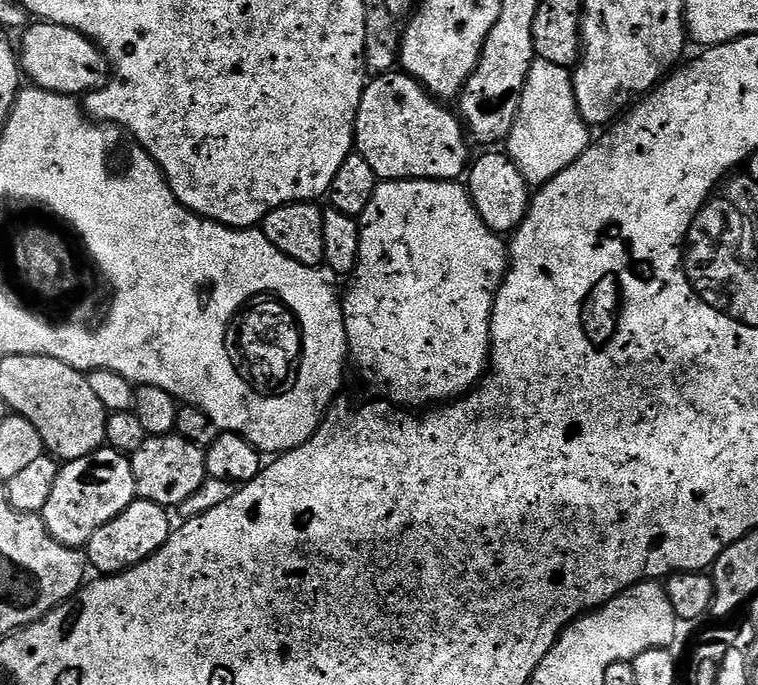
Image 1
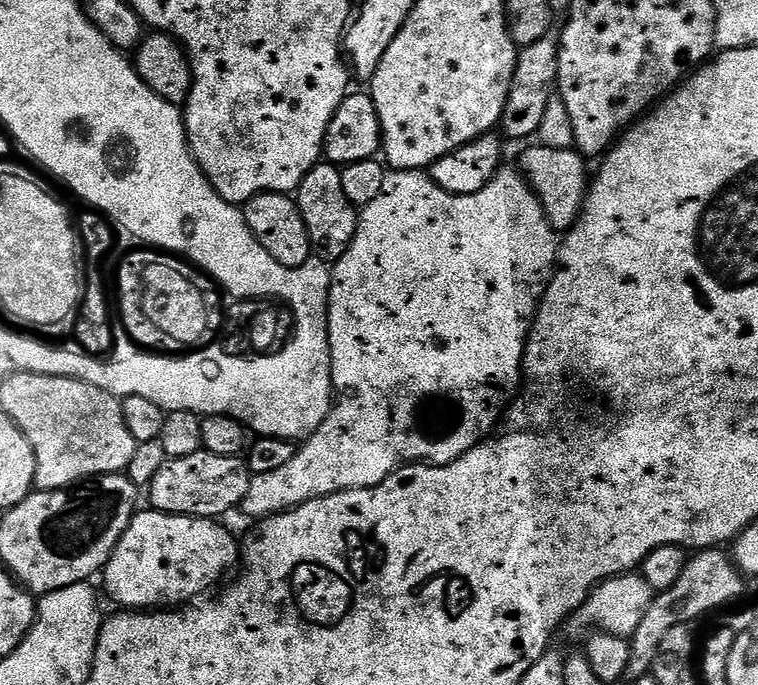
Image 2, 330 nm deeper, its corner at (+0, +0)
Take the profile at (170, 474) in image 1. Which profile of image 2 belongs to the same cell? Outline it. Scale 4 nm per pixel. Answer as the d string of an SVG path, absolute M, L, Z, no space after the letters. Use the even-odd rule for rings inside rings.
M203 450L186 458L167 460L154 474L150 485L151 507L158 512L169 512L175 516L203 516L224 518L228 511L239 509L246 490L250 490L253 473L240 456L222 458L222 454L210 454Z

